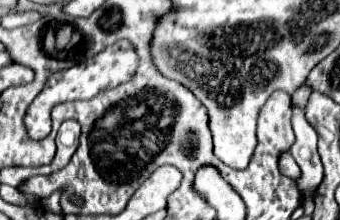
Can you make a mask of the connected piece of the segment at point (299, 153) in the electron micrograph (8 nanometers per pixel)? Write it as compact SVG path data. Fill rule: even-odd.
M293 107L293 131L295 131L295 143L291 145L289 153L295 157L301 170L297 187L303 195L308 195L322 181L323 164L317 153L317 131L311 127L311 123L297 107Z

